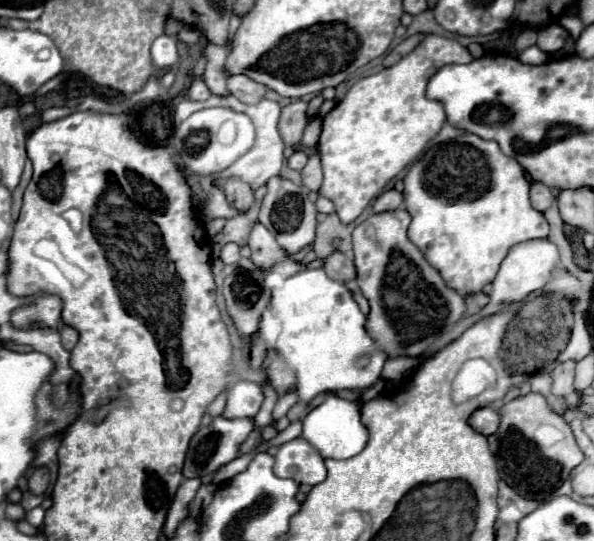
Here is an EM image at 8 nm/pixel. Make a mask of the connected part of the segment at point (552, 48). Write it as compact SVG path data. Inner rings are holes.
M547 25L545 29L539 31L537 47L545 53L555 53L565 45L565 39L567 39L567 31L561 25Z

